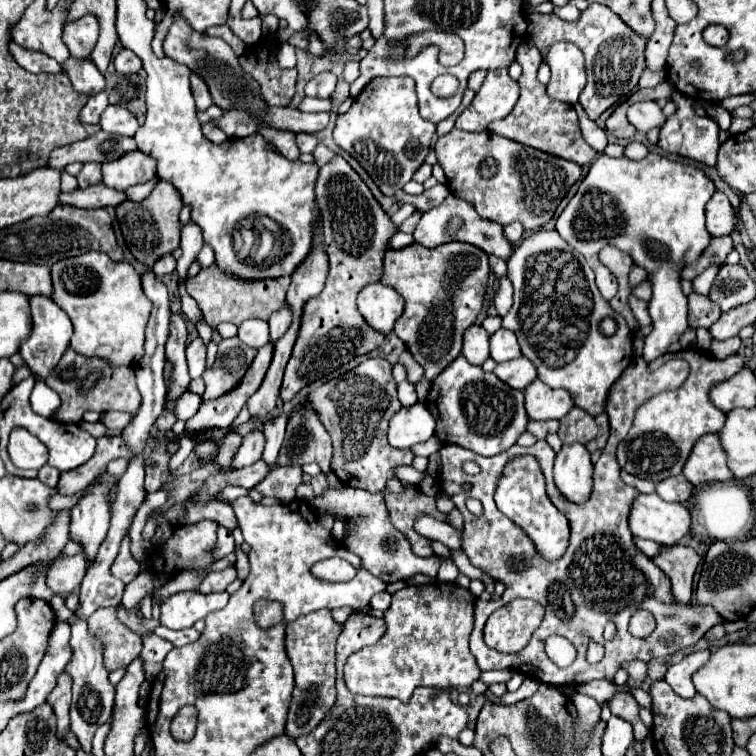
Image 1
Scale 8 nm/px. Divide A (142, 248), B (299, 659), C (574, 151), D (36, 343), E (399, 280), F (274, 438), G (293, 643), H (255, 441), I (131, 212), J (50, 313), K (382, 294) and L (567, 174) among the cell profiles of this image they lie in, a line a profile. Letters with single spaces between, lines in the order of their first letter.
A I
B G
C
D J
E
F
H
K
L

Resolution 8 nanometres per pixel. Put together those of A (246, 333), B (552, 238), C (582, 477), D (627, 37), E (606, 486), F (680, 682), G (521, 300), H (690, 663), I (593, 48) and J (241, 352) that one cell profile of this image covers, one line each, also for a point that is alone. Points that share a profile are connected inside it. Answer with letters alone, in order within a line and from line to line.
A
B G
C
D I
E
F H
J

